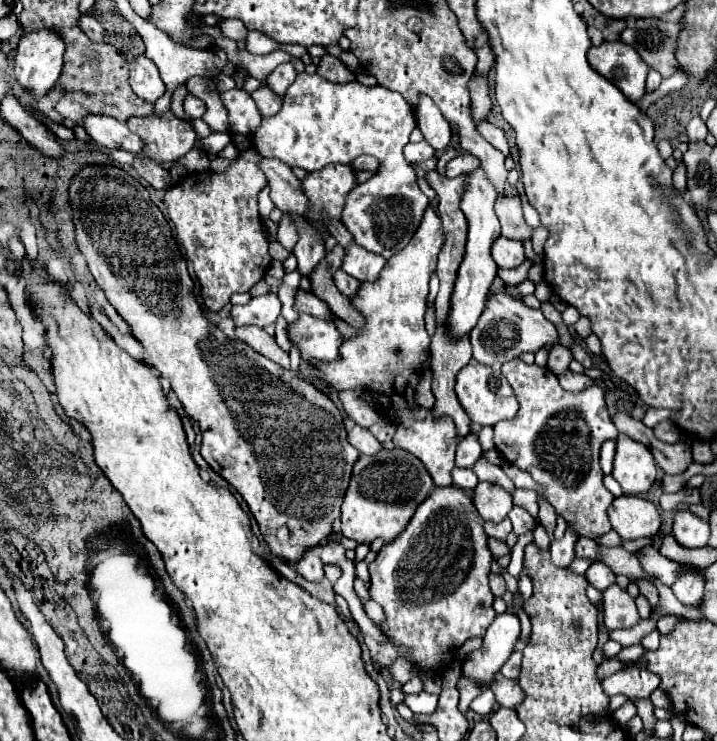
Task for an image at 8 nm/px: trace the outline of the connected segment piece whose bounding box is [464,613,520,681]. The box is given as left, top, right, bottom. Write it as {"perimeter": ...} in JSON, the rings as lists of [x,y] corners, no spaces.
{"perimeter":[[[512,613],[496,615],[490,623],[484,645],[478,651],[472,651],[464,661],[464,675],[476,681],[494,681],[494,675],[500,671],[504,661],[514,651],[514,645],[520,637],[520,621]]]}

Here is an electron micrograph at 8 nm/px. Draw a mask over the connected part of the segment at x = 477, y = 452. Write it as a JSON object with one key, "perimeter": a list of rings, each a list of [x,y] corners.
{"perimeter":[[[470,433],[468,437],[458,441],[458,449],[456,449],[456,465],[458,467],[472,467],[480,455],[482,455],[482,449],[476,439],[476,433]]]}

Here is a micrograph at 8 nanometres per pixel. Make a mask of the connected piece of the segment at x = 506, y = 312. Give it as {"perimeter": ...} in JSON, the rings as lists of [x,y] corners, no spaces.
{"perimeter":[[[496,291],[488,297],[486,309],[478,319],[478,329],[470,331],[470,343],[474,351],[474,359],[482,365],[496,365],[508,363],[522,353],[536,353],[546,345],[558,343],[558,331],[554,323],[550,323],[540,309],[526,307],[520,299],[508,295],[506,291]]]}

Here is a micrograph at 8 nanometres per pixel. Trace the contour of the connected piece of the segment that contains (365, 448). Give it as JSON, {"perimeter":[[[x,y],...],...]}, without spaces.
{"perimeter":[[[354,425],[350,431],[348,431],[348,441],[352,447],[356,447],[362,455],[374,455],[382,449],[380,441],[364,427],[360,425]]]}

